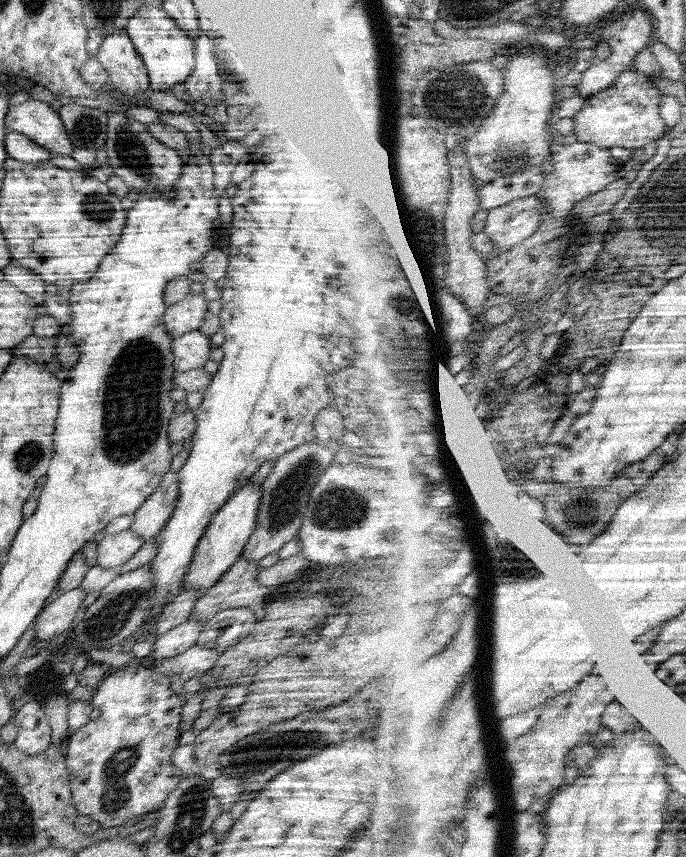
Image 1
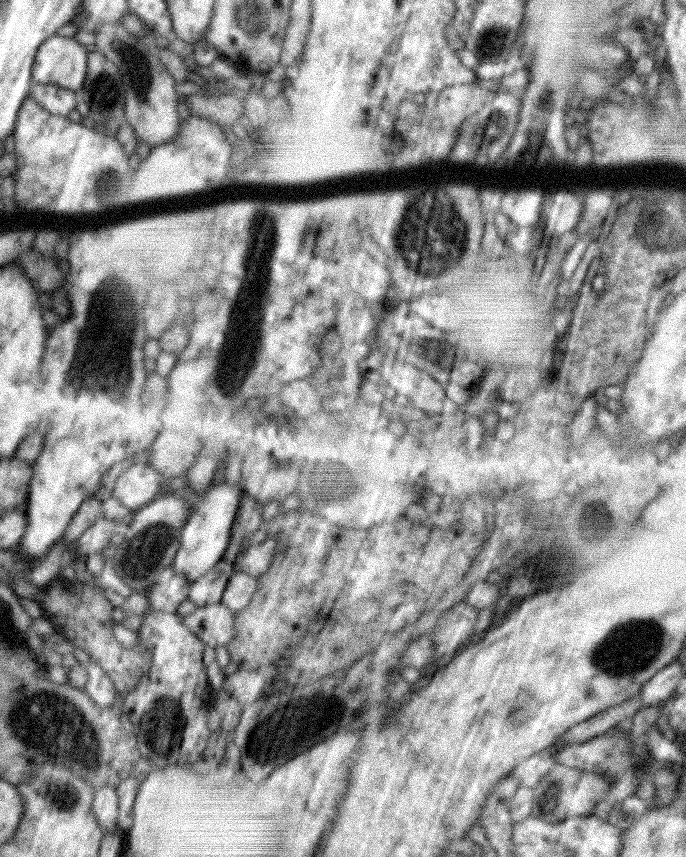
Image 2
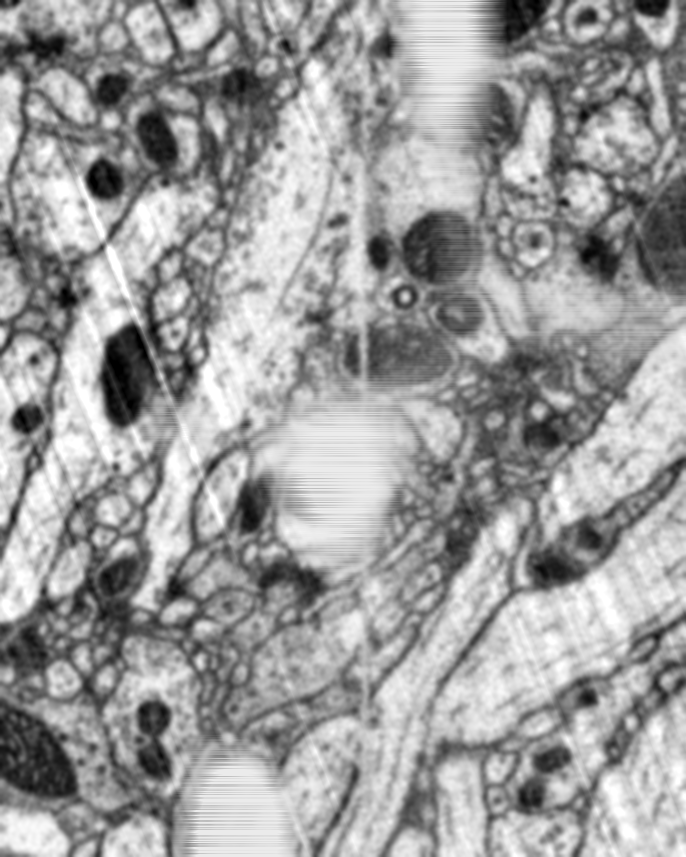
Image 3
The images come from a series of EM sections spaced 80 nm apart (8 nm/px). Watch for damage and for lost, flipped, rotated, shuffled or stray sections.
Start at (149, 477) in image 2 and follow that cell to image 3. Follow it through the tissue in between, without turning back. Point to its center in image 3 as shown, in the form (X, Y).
(111, 509)

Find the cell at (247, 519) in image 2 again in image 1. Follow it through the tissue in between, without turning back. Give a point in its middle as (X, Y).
(234, 591)

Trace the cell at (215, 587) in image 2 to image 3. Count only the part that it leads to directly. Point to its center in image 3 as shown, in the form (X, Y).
(181, 609)

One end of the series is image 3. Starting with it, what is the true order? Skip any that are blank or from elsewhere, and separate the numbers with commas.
3, 1, 2

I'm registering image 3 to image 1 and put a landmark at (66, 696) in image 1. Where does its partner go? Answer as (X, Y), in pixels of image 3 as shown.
(94, 645)

